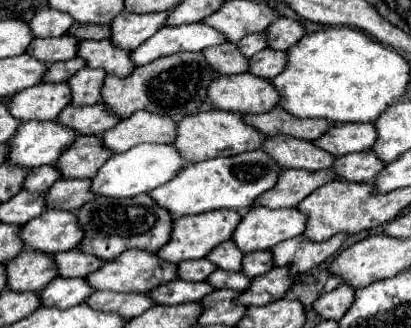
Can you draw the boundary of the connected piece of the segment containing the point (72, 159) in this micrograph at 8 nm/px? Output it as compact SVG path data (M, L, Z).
M82 135L76 137L68 149L64 149L54 167L60 171L62 179L92 179L110 155L112 153L102 147L100 137Z

